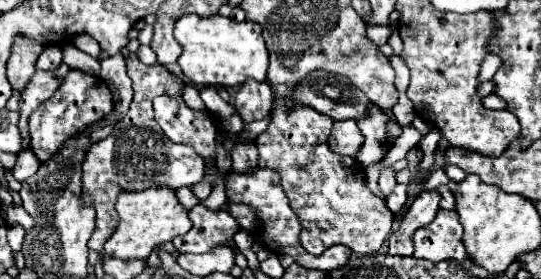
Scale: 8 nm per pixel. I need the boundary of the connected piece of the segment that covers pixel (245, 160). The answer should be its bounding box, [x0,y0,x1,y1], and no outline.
[231,139,259,173]

